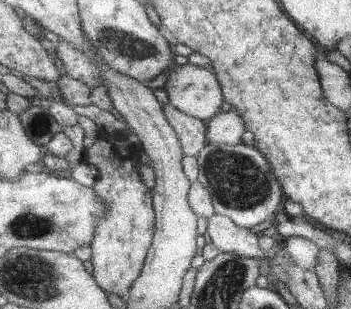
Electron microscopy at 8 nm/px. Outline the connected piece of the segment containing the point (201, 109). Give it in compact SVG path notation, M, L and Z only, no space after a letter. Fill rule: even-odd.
M179 61L162 89L176 109L199 119L212 119L223 105L222 83L211 69Z

